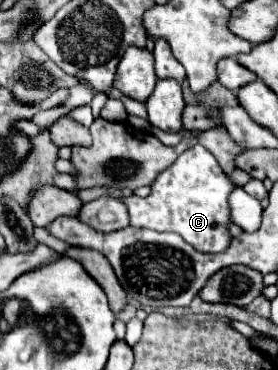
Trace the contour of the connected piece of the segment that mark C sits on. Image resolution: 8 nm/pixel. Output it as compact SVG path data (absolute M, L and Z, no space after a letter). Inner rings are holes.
M194 145L156 177L156 181L150 185L152 191L146 199L130 195L122 201L130 213L130 227L174 231L196 251L220 253L232 241L228 229L228 225L232 223L228 197L234 187L236 185L220 169L218 161L202 145Z

